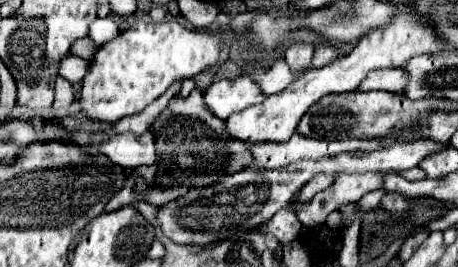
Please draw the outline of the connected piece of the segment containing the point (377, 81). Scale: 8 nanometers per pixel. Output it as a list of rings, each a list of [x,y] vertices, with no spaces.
[[[381,68],[381,70],[371,70],[357,90],[361,92],[369,92],[369,90],[401,92],[405,84],[407,84],[407,74],[401,68]]]

